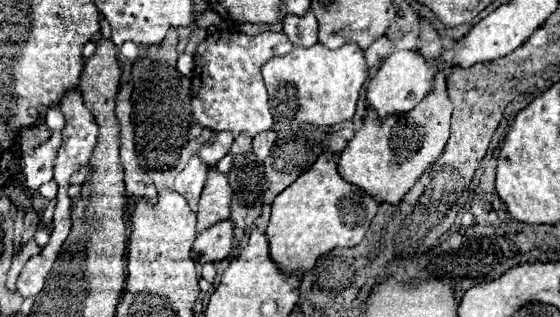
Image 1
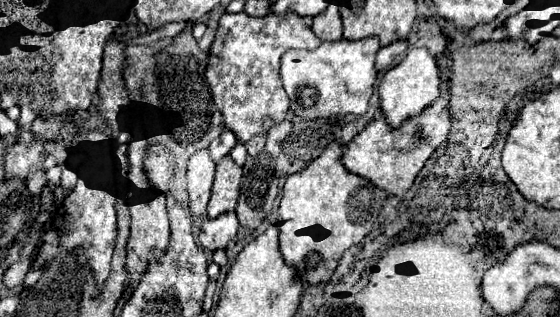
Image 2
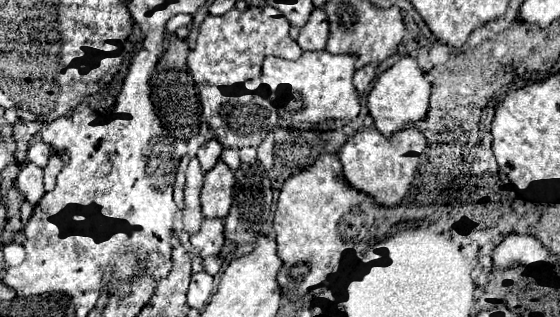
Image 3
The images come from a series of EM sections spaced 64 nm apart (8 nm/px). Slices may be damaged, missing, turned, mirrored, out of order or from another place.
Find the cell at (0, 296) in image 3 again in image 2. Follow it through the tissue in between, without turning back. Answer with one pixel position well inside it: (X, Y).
(14, 277)

